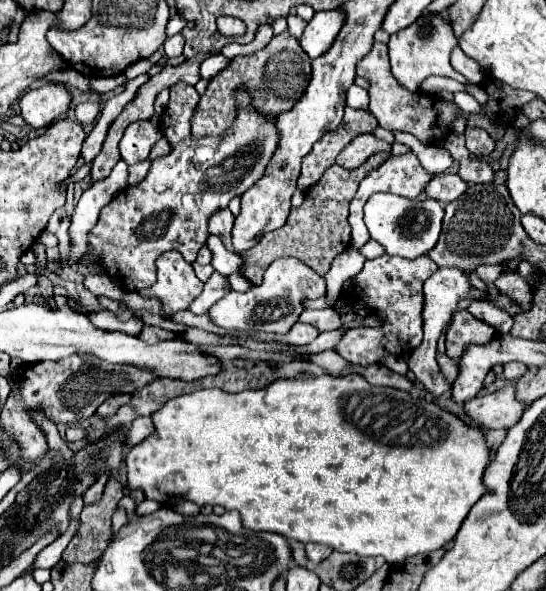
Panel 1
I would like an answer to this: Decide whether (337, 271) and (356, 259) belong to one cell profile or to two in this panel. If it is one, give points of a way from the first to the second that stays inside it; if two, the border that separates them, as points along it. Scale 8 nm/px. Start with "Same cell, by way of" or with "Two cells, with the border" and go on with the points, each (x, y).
Same cell, by way of (346, 268)

